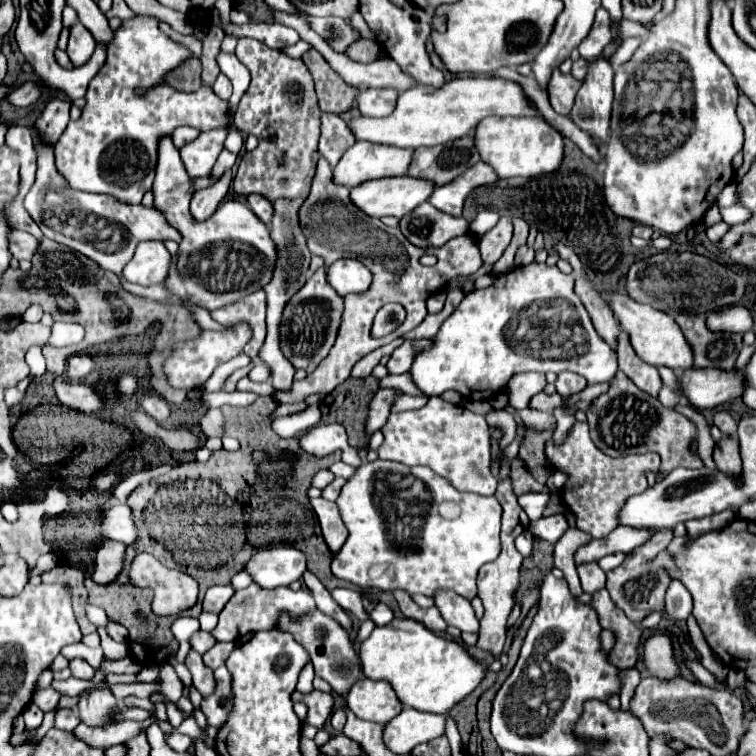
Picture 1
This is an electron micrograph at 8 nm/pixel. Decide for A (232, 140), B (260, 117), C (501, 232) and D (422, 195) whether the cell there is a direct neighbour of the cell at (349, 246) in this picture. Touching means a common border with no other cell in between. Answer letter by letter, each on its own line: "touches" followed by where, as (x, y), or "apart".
A: apart
B: touches (299, 207)
C: touches (479, 250)
D: touches (360, 208)

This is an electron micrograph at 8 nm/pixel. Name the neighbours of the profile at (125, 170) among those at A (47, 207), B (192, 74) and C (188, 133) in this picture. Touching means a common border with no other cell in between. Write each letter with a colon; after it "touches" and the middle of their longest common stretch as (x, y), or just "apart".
A: touches (87, 192)
B: touches (172, 86)
C: touches (187, 125)

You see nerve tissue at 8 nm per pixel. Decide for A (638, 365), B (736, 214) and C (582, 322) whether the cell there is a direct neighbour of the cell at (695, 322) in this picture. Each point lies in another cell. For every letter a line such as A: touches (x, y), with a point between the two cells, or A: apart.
A: apart
B: apart
C: apart

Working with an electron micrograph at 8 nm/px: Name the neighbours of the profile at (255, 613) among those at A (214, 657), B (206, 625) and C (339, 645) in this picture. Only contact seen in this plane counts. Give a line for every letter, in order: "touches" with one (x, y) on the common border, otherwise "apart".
A: touches (227, 641)
B: touches (216, 624)
C: touches (293, 618)

